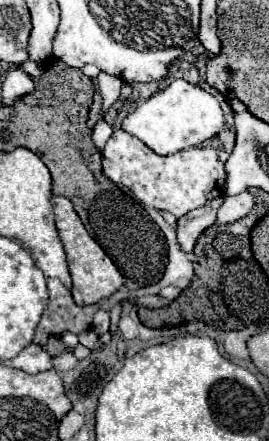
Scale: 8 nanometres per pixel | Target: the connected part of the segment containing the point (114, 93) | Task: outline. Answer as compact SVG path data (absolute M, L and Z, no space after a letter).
M100 72L97 81L99 90L102 91L102 97L104 97L102 109L108 109L120 97L120 87L122 87L124 81L120 77L114 77L114 75L108 75L104 72Z

